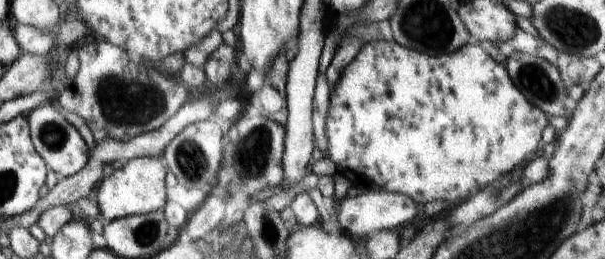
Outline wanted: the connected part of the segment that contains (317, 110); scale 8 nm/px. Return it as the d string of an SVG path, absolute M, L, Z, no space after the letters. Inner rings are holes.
M319 73L312 101L312 127L314 133L314 143L324 157L327 156L325 121L328 115L330 97L330 87L329 83L327 83L327 77L325 76L325 73L323 73L323 75Z

